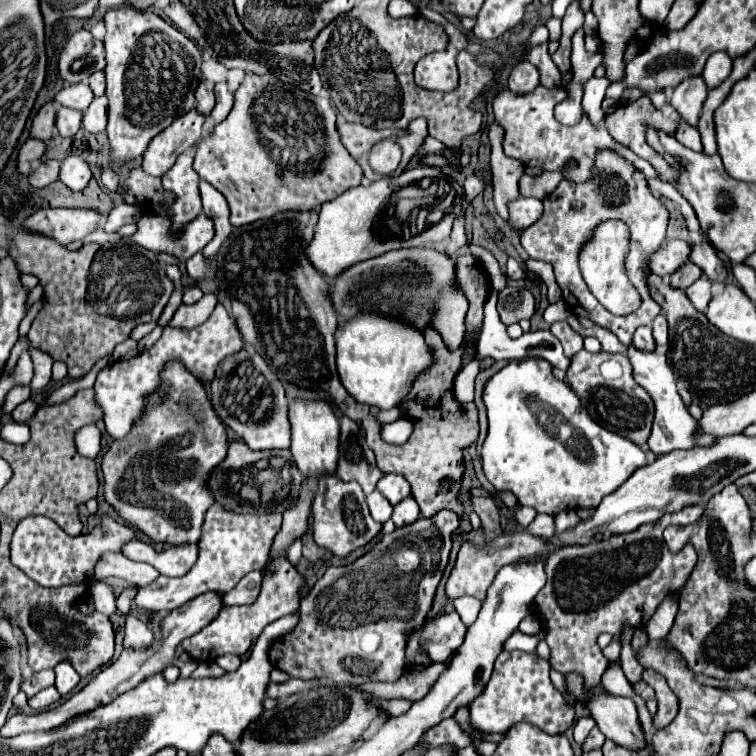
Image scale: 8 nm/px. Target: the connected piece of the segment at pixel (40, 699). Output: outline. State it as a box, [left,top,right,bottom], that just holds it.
[28,686,60,710]

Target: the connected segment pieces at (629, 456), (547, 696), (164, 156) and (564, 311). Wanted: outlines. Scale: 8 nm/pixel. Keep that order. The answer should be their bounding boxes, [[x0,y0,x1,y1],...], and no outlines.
[[480,358,646,516],[470,652,574,734],[142,108,206,176],[544,300,570,324]]

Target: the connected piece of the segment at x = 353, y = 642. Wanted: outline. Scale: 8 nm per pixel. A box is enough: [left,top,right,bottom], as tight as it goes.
[272,510,460,684]

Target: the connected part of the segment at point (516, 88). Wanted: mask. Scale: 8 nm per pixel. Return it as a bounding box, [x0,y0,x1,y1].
[508,62,538,94]

